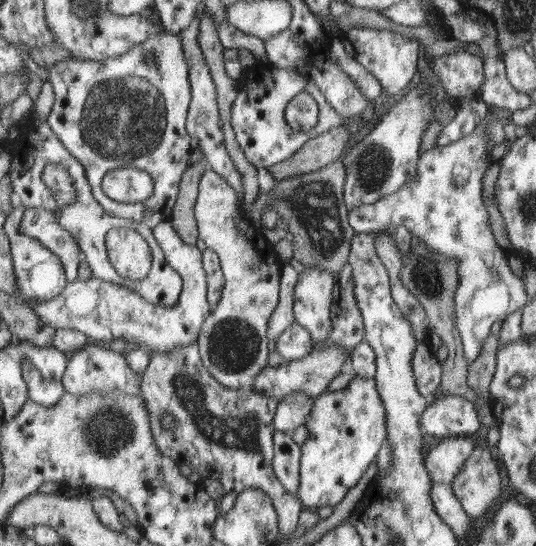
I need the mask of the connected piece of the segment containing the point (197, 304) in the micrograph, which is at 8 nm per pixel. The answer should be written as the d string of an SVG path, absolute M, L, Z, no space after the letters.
M170 221L160 222L160 225L153 227L153 235L163 248L171 266L183 279L179 301L174 305L153 304L128 286L120 286L94 277L69 282L62 294L48 299L48 302L40 304L34 301L26 304L40 316L40 321L44 324L55 330L76 329L93 343L109 343L117 338L124 339L128 343L138 343L142 348L150 347L152 354L170 353L178 345L186 347L190 343L197 343L200 327L203 327L204 319L211 315L206 301L206 271L202 269L202 255L195 244L192 244L192 247L186 245Z

